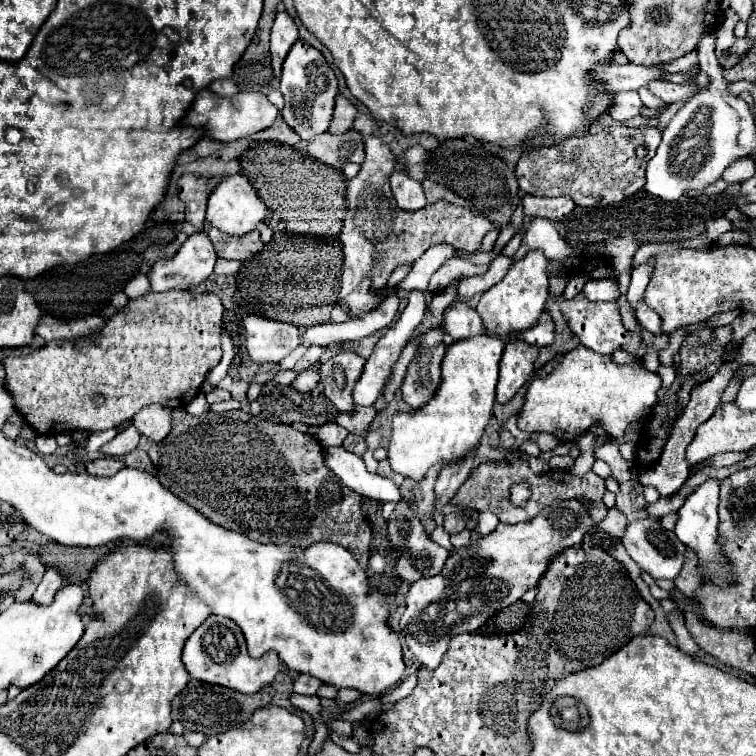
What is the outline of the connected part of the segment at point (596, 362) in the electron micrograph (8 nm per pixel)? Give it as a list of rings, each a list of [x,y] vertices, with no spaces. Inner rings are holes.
[[[578,346],[566,354],[554,356],[548,364],[536,370],[524,398],[524,406],[518,412],[518,428],[524,432],[550,432],[558,442],[574,442],[586,434],[592,426],[602,426],[612,438],[620,438],[628,424],[642,420],[656,406],[656,392],[662,386],[662,378],[656,372],[646,370],[642,364],[616,364],[610,356],[600,356],[590,348]]]

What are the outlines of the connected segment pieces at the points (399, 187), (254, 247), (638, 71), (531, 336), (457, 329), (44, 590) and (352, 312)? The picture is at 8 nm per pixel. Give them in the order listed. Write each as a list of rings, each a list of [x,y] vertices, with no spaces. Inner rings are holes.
[[[396,170],[392,174],[390,188],[392,188],[392,196],[394,196],[400,210],[420,210],[420,208],[424,208],[428,204],[420,182],[412,180],[402,170]]]
[[[210,228],[208,236],[214,244],[214,250],[218,258],[230,258],[230,260],[248,260],[254,256],[258,250],[262,250],[260,242],[260,232],[250,232],[248,236],[234,238],[234,236],[224,236],[220,230]]]
[[[608,64],[604,72],[600,72],[600,80],[608,84],[608,92],[622,92],[622,90],[638,90],[648,82],[662,80],[666,70],[660,66],[636,66],[636,64]]]
[[[544,312],[538,320],[538,324],[534,328],[530,328],[528,332],[520,332],[516,334],[516,338],[522,338],[528,344],[536,344],[536,346],[550,346],[554,342],[554,320],[550,320],[550,314]]]
[[[454,302],[448,306],[442,314],[440,328],[456,340],[486,334],[480,316],[474,312],[474,308],[468,306],[468,302]]]
[[[50,568],[50,570],[46,570],[42,582],[38,584],[38,588],[36,588],[36,592],[32,594],[30,600],[38,606],[48,606],[48,604],[52,604],[60,586],[62,586],[62,572],[56,570],[56,568]]]
[[[364,276],[360,286],[350,292],[342,302],[340,302],[340,308],[348,312],[350,318],[362,318],[366,316],[368,312],[380,308],[380,304],[386,300],[386,296],[382,294],[382,290],[374,292],[372,290],[372,280],[370,276]]]

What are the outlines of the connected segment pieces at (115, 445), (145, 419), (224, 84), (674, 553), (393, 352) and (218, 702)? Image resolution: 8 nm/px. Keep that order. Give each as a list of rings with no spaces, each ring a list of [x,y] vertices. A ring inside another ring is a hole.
[[[130,426],[130,428],[126,428],[124,432],[118,432],[118,436],[116,436],[114,440],[110,440],[108,444],[104,444],[104,446],[100,448],[100,452],[102,452],[104,456],[122,458],[124,454],[132,452],[132,450],[138,446],[138,440],[140,440],[140,432],[138,432],[134,426]]]
[[[150,404],[134,416],[134,426],[144,428],[144,436],[152,442],[162,442],[170,434],[170,410]]]
[[[216,80],[210,84],[210,90],[216,94],[216,96],[222,96],[222,98],[232,98],[240,92],[240,88],[232,82],[232,80]]]
[[[636,520],[632,522],[624,536],[622,536],[622,544],[624,548],[628,550],[628,554],[632,556],[632,560],[636,560],[636,564],[646,570],[652,578],[668,578],[668,580],[674,580],[680,570],[682,570],[682,564],[684,564],[684,554],[686,554],[686,548],[684,544],[680,544],[680,540],[676,540],[676,534],[662,528],[658,520]]]
[[[412,290],[410,296],[408,296],[408,306],[402,312],[400,320],[396,324],[392,324],[392,328],[388,328],[388,332],[382,336],[382,340],[374,346],[374,352],[368,358],[366,366],[364,366],[364,376],[360,376],[360,384],[356,384],[356,392],[354,392],[354,400],[356,400],[358,406],[374,406],[376,400],[380,396],[384,396],[384,390],[386,390],[386,386],[390,382],[390,376],[392,376],[392,368],[398,362],[398,358],[400,358],[402,350],[406,348],[406,344],[410,342],[410,336],[414,334],[414,330],[422,324],[424,314],[426,314],[424,294],[420,290]]]
[[[190,680],[186,684],[186,688],[172,700],[172,718],[178,720],[186,730],[192,732],[202,732],[206,736],[218,734],[218,732],[226,732],[230,728],[238,728],[244,722],[250,720],[252,712],[258,708],[264,708],[270,704],[274,696],[274,688],[266,686],[260,692],[246,696],[240,694],[236,690],[228,690],[228,688],[220,688],[220,686],[210,686],[198,680]]]

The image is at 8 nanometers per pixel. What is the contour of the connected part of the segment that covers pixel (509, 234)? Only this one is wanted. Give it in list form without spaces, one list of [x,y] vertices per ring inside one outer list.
[[[512,223],[502,228],[494,244],[494,250],[503,248],[516,233],[517,230]]]

